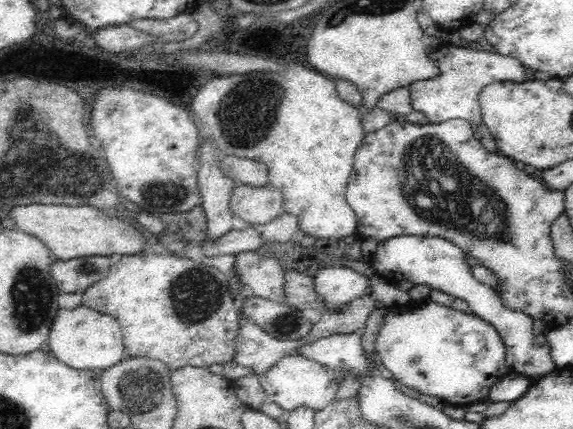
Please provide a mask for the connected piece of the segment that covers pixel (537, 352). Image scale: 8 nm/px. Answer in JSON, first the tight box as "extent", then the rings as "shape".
{"extent":[370,235,555,377],"shape":[[[403,235],[380,242],[375,254],[370,257],[370,264],[374,267],[376,274],[383,276],[393,284],[404,279],[414,285],[427,285],[430,289],[438,289],[452,297],[462,299],[468,311],[496,328],[496,332],[505,345],[505,360],[510,371],[526,377],[553,372],[555,370],[554,362],[550,358],[550,350],[548,350],[544,334],[534,334],[530,316],[505,307],[499,302],[499,296],[494,289],[480,283],[470,274],[469,264],[464,258],[466,255],[466,252],[450,240],[434,236]]]}

